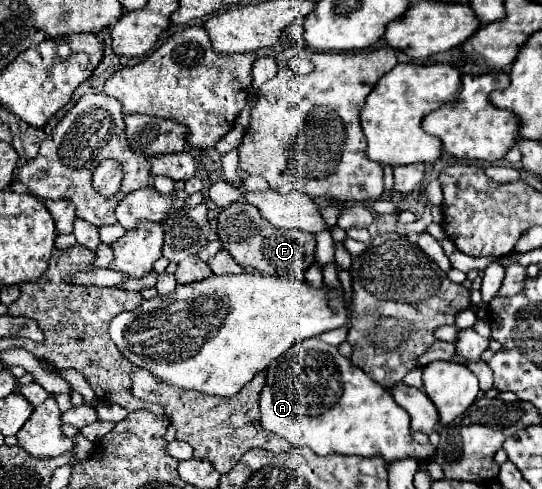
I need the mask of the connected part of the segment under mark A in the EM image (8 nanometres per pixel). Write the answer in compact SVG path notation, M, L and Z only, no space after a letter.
M320 338L294 344L280 360L268 366L260 414L264 430L282 436L292 446L308 446L318 456L332 452L360 458L380 456L386 464L392 464L404 458L426 462L436 452L432 444L414 442L410 416L392 400L390 390L382 388L364 370L344 358L338 348Z

